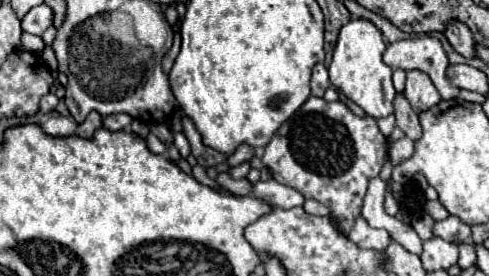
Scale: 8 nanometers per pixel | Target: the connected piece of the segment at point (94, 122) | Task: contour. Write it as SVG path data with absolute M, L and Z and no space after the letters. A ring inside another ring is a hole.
M91 111L89 115L87 115L87 119L77 127L77 131L75 131L75 135L77 137L83 137L83 139L91 139L93 137L93 133L101 127L101 115L97 113L97 111Z

